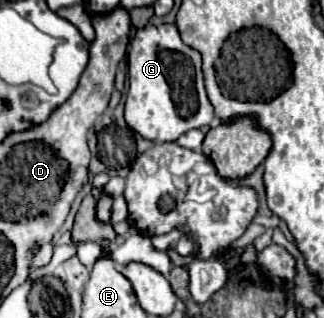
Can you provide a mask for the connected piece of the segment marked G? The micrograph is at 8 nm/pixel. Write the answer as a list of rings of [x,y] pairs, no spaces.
[[[174,24],[162,26],[146,26],[136,32],[130,40],[128,48],[128,94],[126,94],[126,122],[128,126],[148,140],[158,142],[174,142],[178,136],[192,128],[202,128],[212,122],[214,108],[206,96],[204,88],[204,74],[202,74],[202,60],[200,52],[186,46],[178,34]]]

